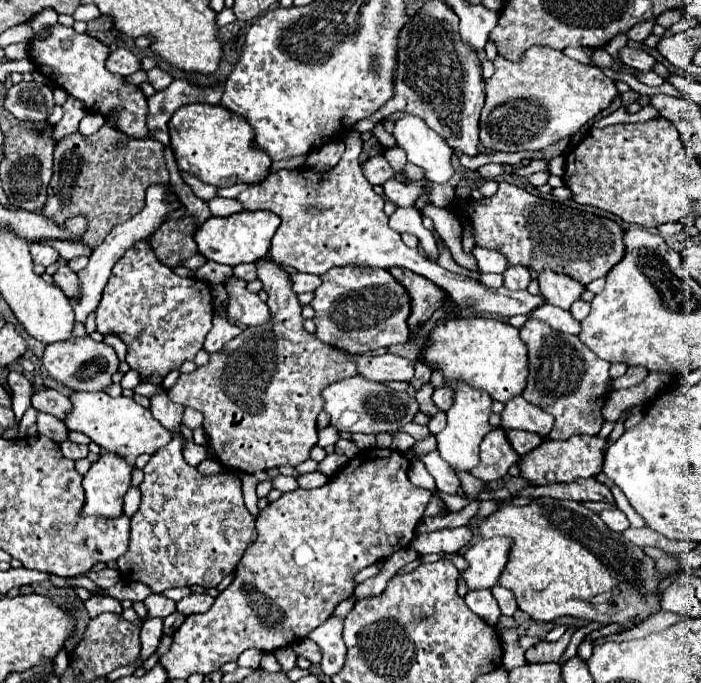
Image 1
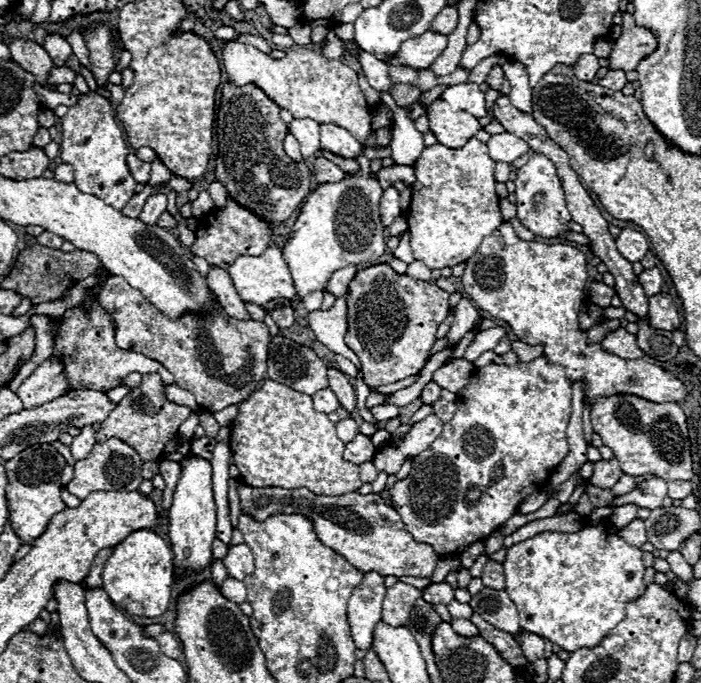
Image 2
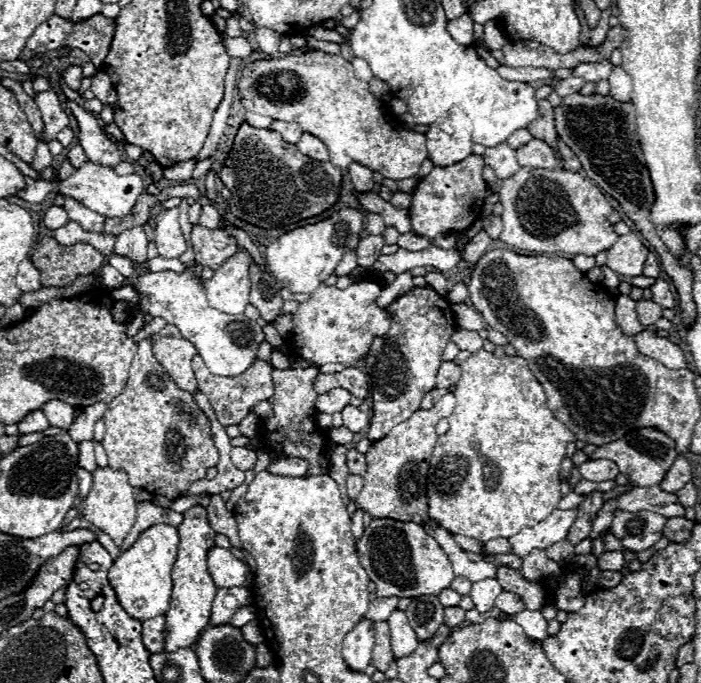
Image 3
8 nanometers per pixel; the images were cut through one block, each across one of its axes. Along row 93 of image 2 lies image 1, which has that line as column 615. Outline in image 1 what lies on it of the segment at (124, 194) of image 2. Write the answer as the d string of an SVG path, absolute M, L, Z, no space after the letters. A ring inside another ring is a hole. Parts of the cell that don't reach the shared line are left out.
M532 46L528 48L518 62L510 62L502 54L494 60L496 72L486 82L486 104L480 118L480 144L492 152L524 152L524 150L542 150L550 144L556 144L564 136L574 136L600 112L604 112L618 90L600 68L576 62L564 56L560 50Z

